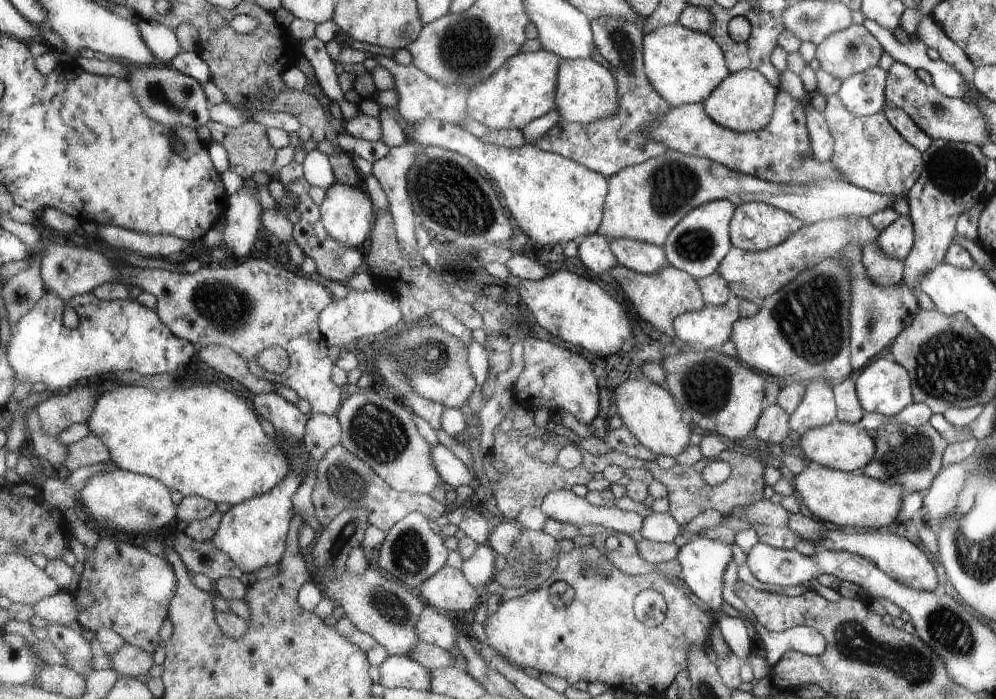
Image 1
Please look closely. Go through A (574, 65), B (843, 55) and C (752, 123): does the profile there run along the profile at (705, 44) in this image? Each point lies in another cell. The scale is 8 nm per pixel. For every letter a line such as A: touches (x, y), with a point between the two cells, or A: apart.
A: apart
B: apart
C: touches (714, 87)

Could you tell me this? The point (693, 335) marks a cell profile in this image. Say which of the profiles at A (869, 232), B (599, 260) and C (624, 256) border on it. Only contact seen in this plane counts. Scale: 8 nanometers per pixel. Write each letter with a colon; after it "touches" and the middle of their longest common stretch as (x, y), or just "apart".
A: touches (744, 298)
B: apart
C: apart

